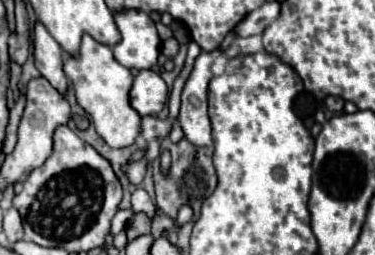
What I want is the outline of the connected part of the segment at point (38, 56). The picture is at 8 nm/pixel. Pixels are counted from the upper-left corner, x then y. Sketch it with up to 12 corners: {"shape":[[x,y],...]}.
{"shape":[[35,25],[35,67],[61,93],[67,77],[59,43]]}

